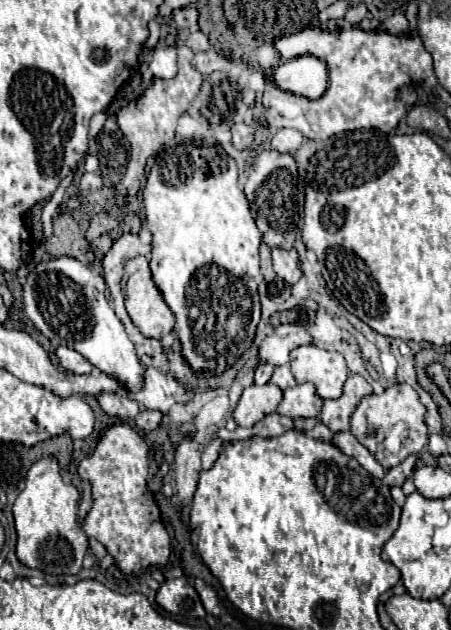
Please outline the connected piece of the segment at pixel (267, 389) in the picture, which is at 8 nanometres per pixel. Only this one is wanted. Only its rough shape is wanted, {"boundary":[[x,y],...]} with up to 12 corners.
{"boundary":[[250,385],[234,409],[240,427],[252,427],[274,413],[282,389]]}

